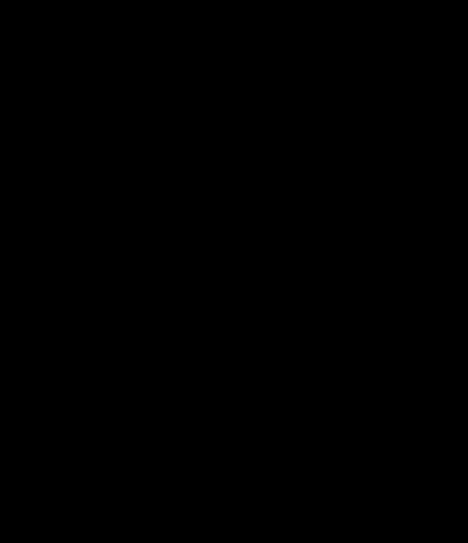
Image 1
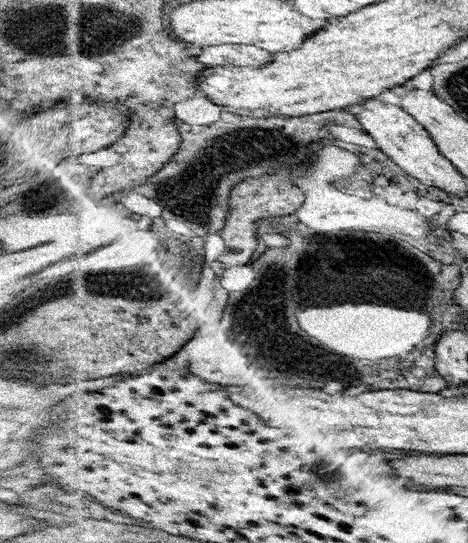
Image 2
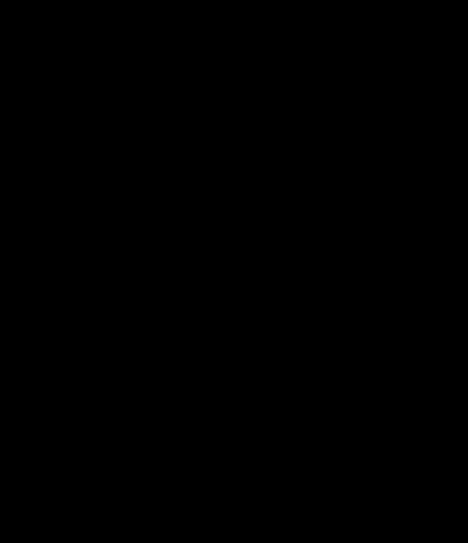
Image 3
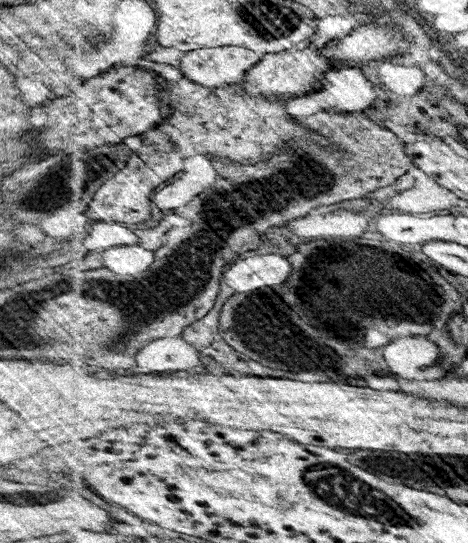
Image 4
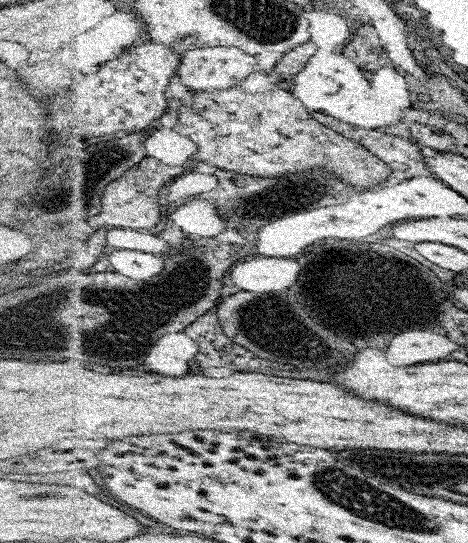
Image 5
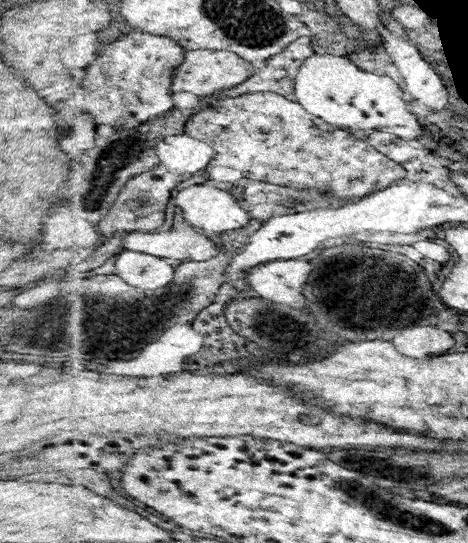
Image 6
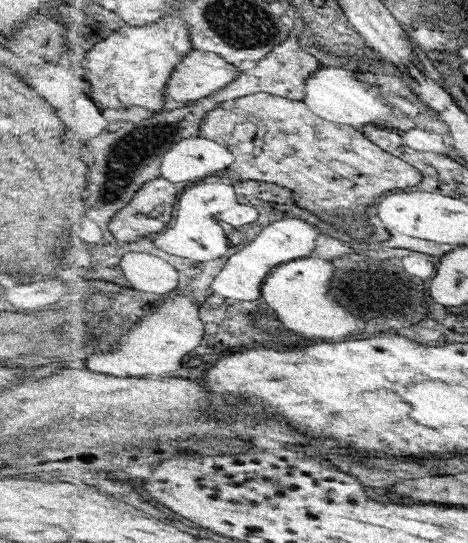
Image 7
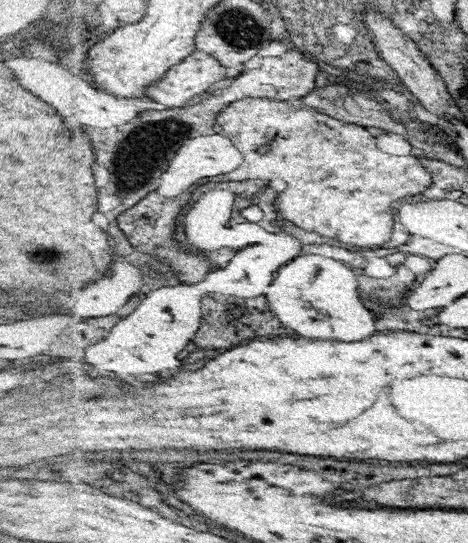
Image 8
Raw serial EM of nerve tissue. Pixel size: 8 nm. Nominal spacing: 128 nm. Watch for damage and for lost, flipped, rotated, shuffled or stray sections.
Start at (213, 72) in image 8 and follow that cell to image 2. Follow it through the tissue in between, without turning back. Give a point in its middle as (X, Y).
(226, 54)

